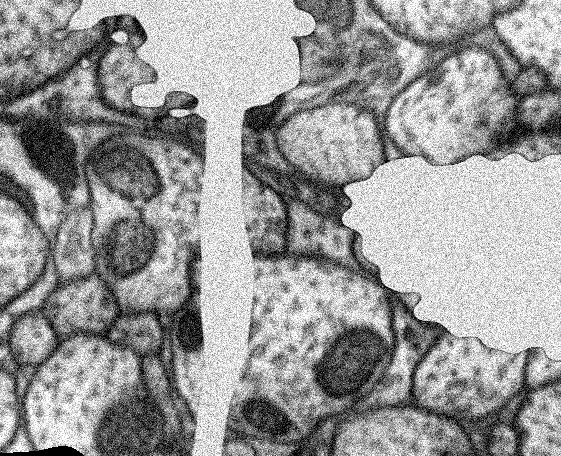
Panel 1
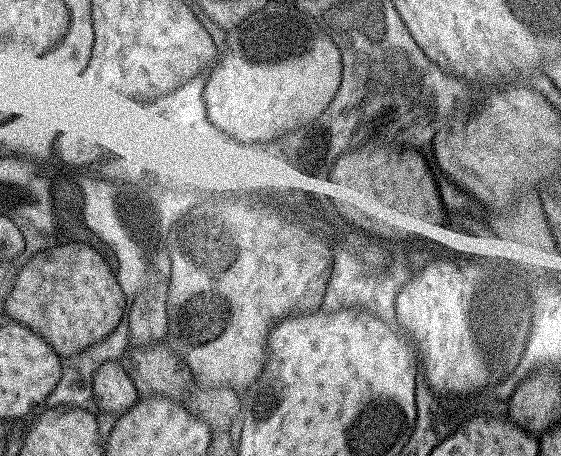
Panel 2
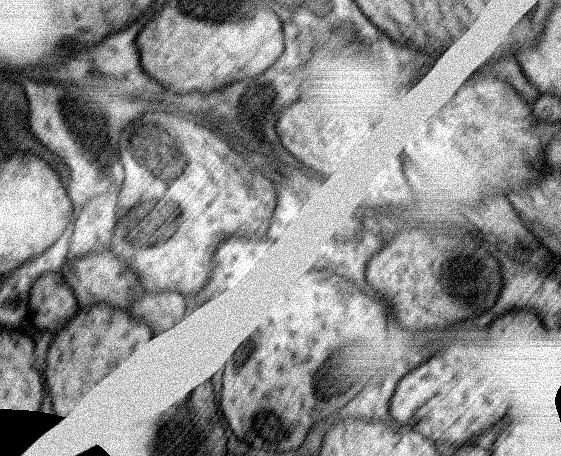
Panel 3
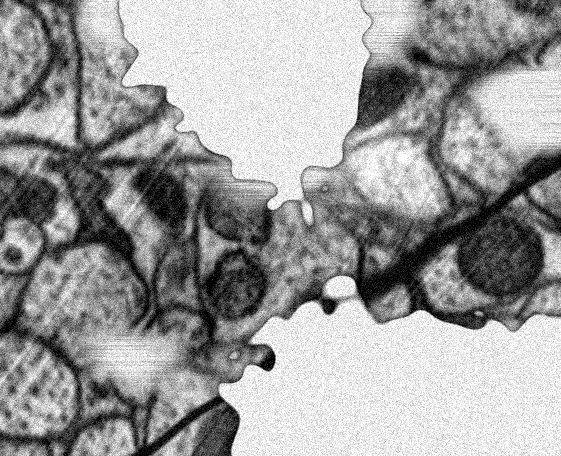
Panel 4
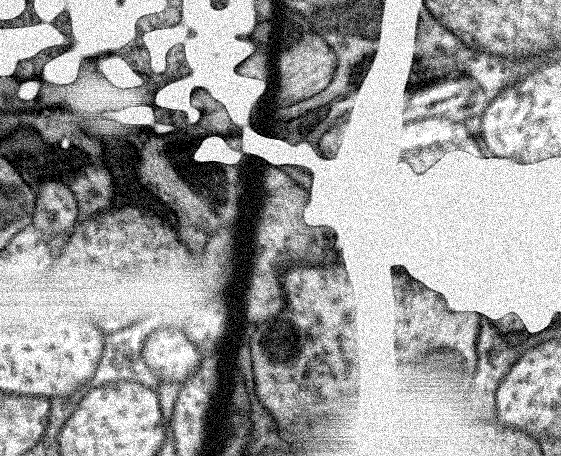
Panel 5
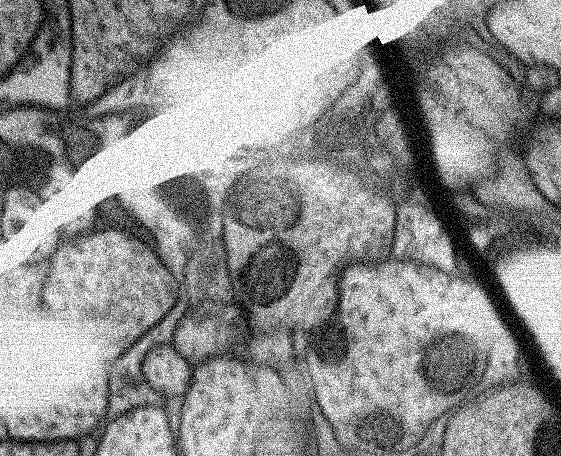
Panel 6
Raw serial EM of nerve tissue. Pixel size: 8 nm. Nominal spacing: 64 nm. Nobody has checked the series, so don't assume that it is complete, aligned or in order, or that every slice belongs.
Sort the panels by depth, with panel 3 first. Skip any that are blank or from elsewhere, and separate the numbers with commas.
3, 2, 1, 5, 6, 4

